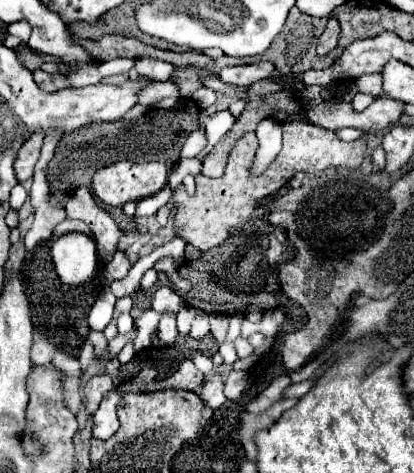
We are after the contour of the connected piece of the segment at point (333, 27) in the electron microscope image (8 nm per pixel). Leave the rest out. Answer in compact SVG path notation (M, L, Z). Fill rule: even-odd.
M331 16L327 21L327 27L323 31L323 35L319 37L319 45L317 45L317 53L319 55L327 55L329 51L333 51L337 47L337 37L339 37L339 21Z

